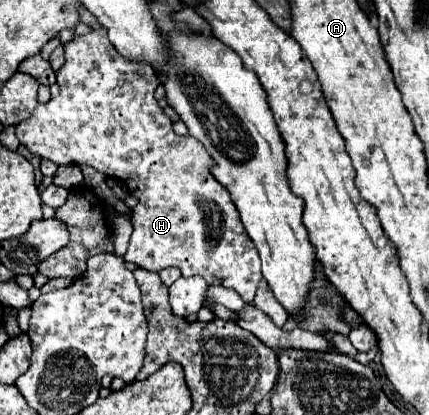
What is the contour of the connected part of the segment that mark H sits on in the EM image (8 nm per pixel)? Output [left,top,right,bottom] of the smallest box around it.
[16,27,262,303]

